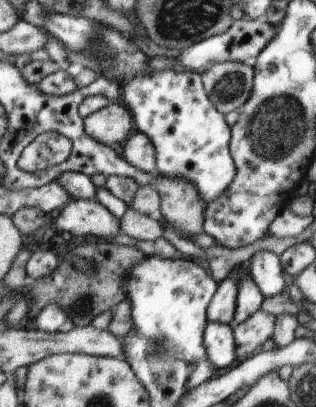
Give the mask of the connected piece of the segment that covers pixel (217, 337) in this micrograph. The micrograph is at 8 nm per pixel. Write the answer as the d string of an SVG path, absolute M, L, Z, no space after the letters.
M209 323L205 330L204 344L210 365L216 369L215 375L230 369L232 362L237 362L232 327L221 323Z

